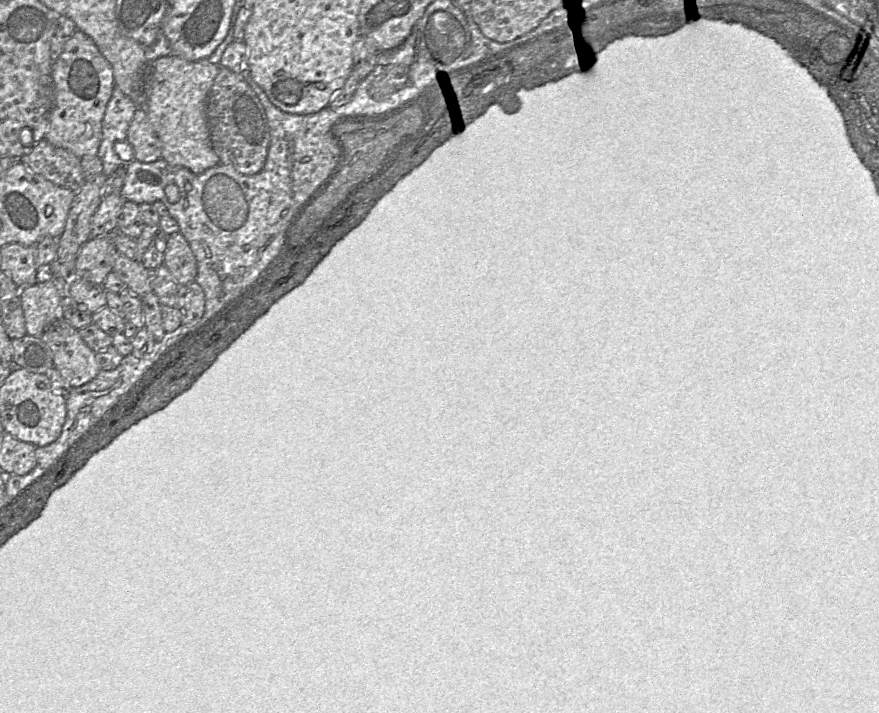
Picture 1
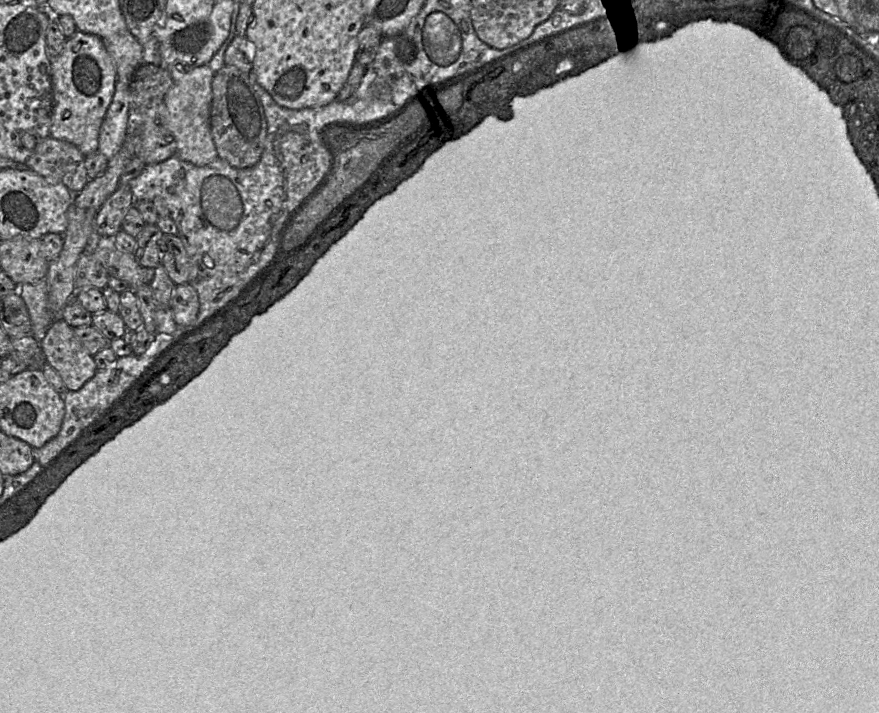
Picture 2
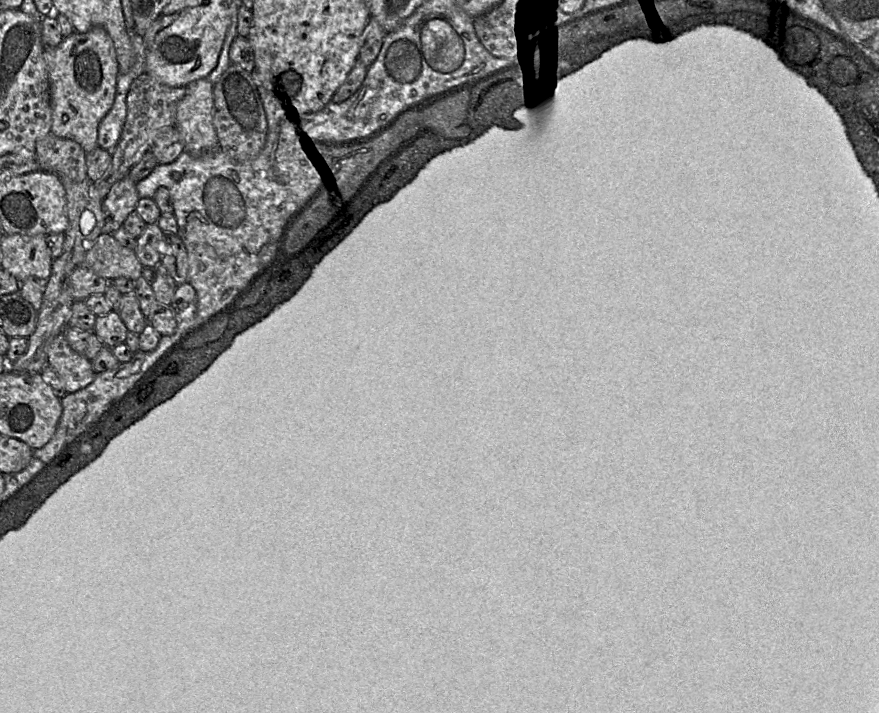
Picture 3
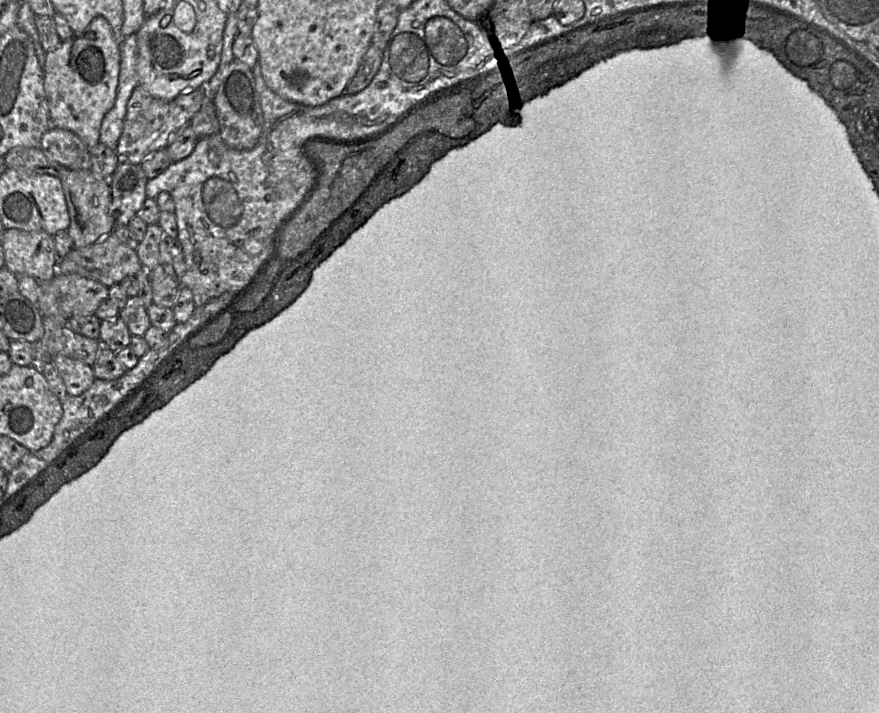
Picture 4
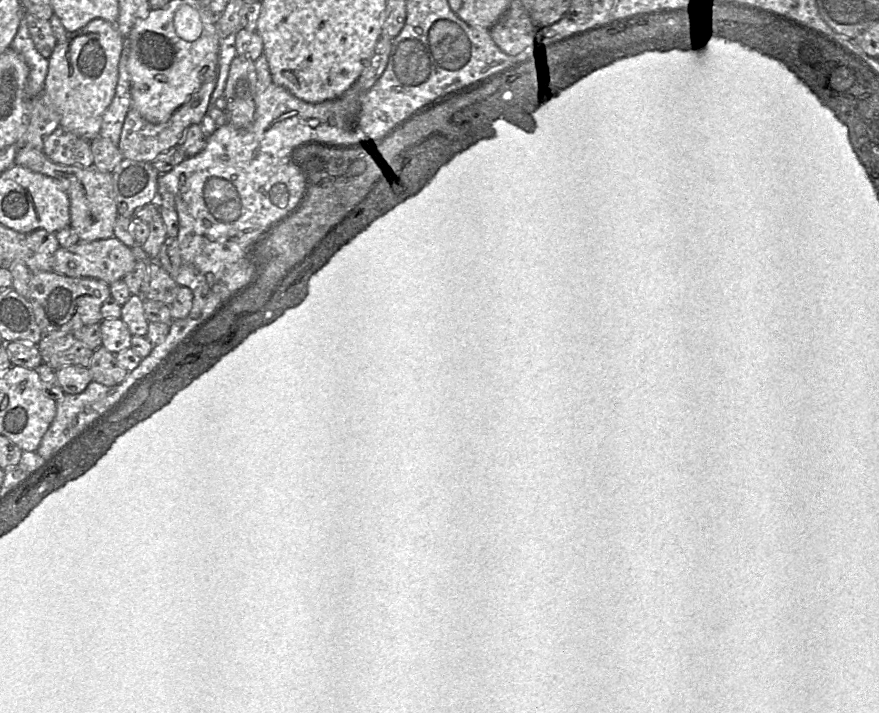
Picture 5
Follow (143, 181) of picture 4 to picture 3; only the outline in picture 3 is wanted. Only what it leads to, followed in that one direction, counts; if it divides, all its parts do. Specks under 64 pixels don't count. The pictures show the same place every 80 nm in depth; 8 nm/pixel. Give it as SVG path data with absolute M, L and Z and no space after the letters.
M127 175L117 181L103 199L105 233L115 233L123 225L129 214L136 211L140 199L136 183Z

